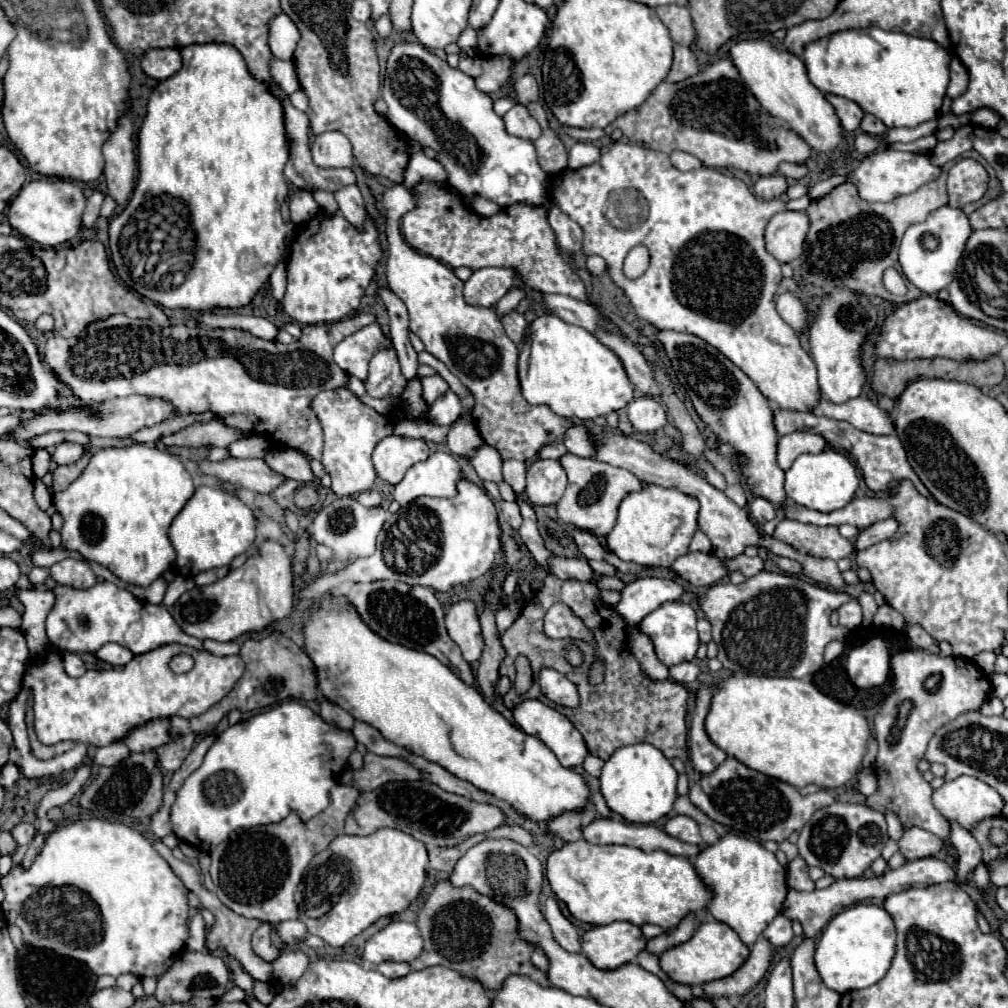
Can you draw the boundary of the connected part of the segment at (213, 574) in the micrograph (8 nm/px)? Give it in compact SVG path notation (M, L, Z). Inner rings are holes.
M223 567L223 569L209 569L209 571L205 571L205 573L195 575L195 583L197 583L199 587L209 585L209 583L213 583L213 581L217 581L217 579L221 579L221 577L225 577L227 571L229 571L227 567Z

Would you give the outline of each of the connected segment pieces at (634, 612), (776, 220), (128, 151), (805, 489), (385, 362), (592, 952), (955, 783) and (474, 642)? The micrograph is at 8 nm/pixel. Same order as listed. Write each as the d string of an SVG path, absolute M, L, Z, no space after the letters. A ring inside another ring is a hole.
M639 577L633 583L627 583L621 591L621 601L615 607L629 627L637 627L639 621L661 607L667 601L677 601L685 589L673 579L659 577Z
M783 211L771 217L765 229L767 251L779 263L793 263L801 251L809 229L809 219L801 211Z
M121 115L115 131L103 143L105 183L117 205L125 205L135 183L137 159L133 143L133 125L129 115Z
M825 449L817 455L801 455L795 459L791 469L785 471L787 497L797 505L805 505L807 509L815 509L821 513L831 513L845 507L855 497L857 487L857 469L843 453L835 449Z
M383 349L371 359L369 375L363 383L365 383L367 395L375 399L383 399L389 395L399 397L403 393L407 381L399 371L399 361L393 349Z
M613 921L609 925L593 927L581 937L583 955L603 971L617 969L635 961L637 953L645 947L641 929L627 921Z
M963 775L935 789L933 805L949 821L973 829L977 821L1001 815L1003 799L991 785L977 777Z
M459 601L451 605L445 615L445 627L449 631L449 637L459 645L465 661L479 661L483 651L483 637L475 605L471 601Z

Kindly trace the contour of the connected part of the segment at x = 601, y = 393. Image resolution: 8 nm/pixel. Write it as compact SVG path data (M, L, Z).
M541 315L529 325L529 343L529 369L523 379L523 361L519 359L519 383L523 397L531 405L547 405L567 419L593 421L625 407L633 399L631 381L617 355L583 327L565 323L555 315Z

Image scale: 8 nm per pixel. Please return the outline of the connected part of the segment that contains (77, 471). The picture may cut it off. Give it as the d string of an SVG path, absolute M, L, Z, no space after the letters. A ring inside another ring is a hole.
M83 455L77 463L71 463L71 465L65 465L65 467L57 467L53 471L53 491L61 491L61 489L67 489L85 469L85 465L89 463L89 457Z

